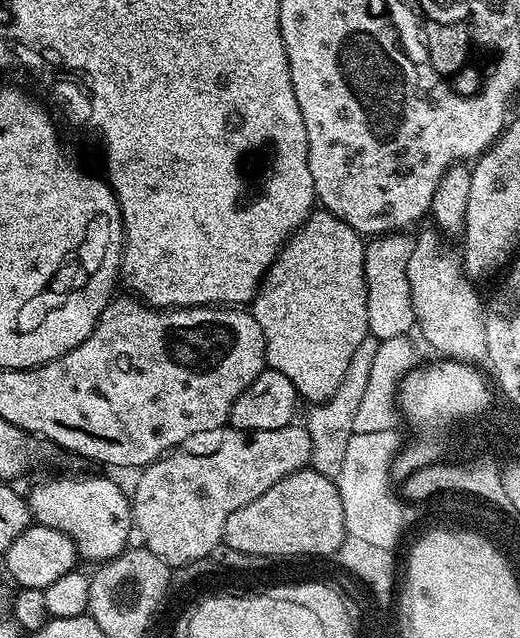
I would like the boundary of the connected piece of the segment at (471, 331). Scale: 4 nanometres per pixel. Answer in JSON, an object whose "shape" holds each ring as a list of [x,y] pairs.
{"shape":[[[423,233],[414,238],[413,255],[409,260],[408,279],[412,292],[415,324],[418,332],[423,332],[424,339],[439,352],[437,354],[440,358],[455,358],[472,363],[482,362],[486,355],[483,338],[484,302],[482,300],[479,302],[479,293],[475,290],[476,282],[467,276],[462,260],[456,254],[454,257],[451,253],[443,253],[442,247],[439,246],[440,234],[435,233]]]}

